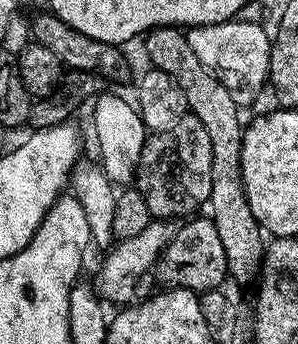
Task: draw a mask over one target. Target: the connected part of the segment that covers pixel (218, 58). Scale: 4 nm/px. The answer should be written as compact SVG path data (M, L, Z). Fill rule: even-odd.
M235 18L225 20L222 24L206 24L202 28L192 28L186 32L188 46L196 53L196 58L204 62L209 72L234 95L234 101L240 106L257 94L263 87L267 87L270 78L270 49L272 36L265 32L258 24L250 20Z

